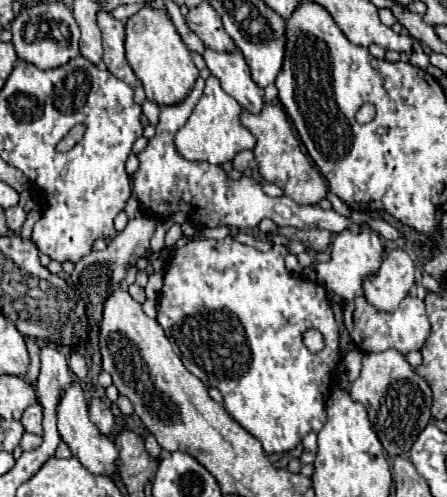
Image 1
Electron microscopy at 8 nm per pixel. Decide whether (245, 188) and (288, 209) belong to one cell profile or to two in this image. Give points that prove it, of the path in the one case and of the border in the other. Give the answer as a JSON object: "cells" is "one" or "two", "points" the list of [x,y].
{"cells":"one","points":[[270,202],[279,204]]}

